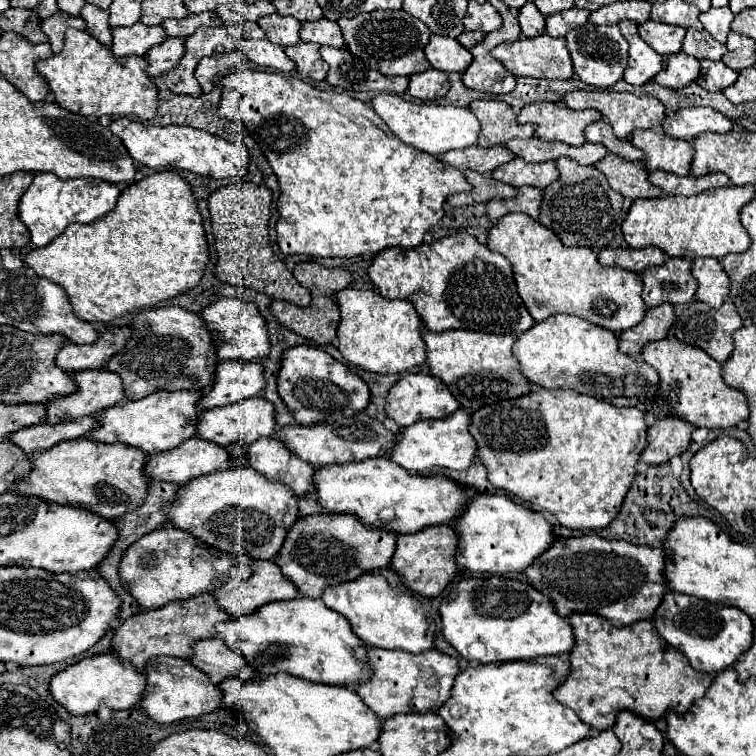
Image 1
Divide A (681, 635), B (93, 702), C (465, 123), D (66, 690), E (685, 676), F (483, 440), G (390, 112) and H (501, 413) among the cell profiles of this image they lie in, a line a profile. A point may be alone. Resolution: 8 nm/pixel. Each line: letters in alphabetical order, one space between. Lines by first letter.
A
B D
C G
E
F H

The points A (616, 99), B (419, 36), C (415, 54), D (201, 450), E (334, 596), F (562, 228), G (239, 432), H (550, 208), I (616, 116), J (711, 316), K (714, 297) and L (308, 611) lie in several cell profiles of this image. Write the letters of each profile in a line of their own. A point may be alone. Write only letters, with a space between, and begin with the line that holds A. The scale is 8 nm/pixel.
A I
B C
D
E
F H
G
J
K
L

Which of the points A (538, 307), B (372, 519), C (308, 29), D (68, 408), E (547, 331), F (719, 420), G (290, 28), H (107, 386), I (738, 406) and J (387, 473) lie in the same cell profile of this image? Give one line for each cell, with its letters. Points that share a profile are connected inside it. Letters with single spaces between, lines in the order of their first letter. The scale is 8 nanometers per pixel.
A
B J
C
D H
E
F I
G

